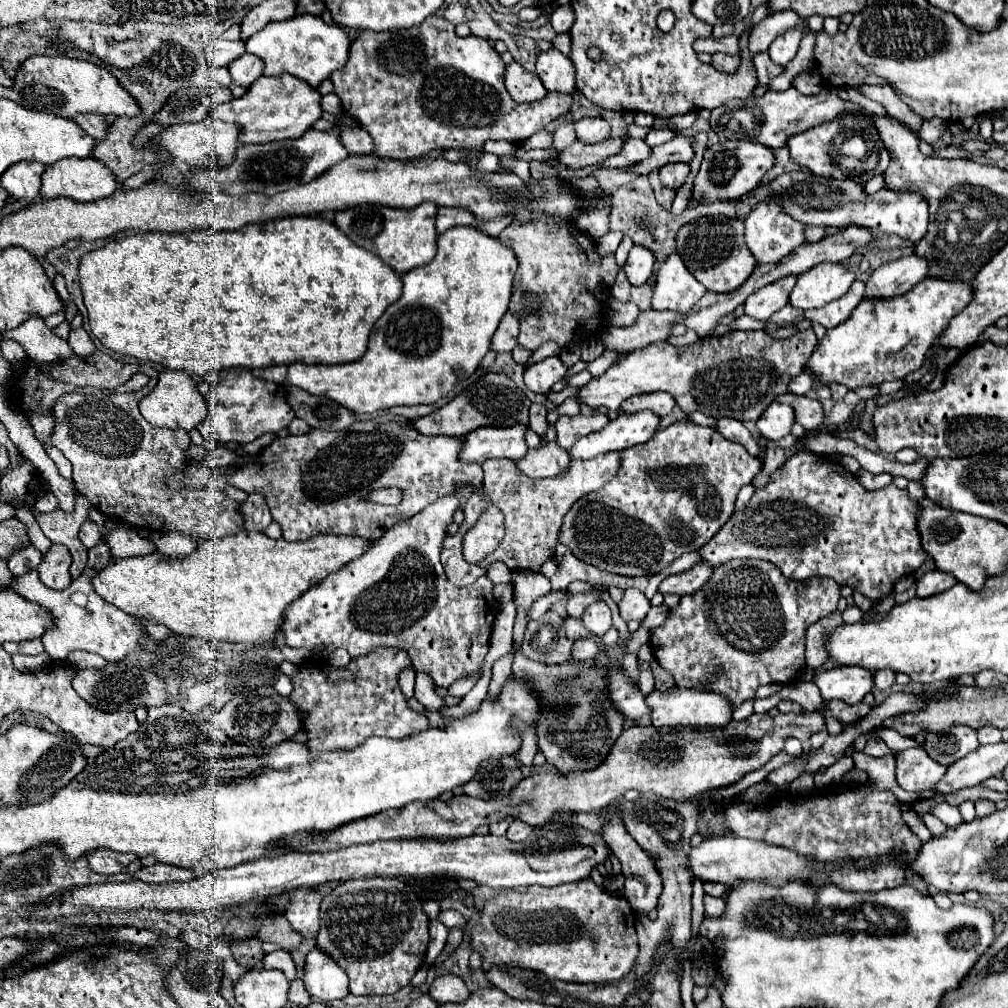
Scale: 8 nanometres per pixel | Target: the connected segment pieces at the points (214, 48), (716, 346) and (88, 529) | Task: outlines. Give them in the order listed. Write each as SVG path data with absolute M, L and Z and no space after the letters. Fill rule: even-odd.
M215 39L205 47L205 57L211 65L227 67L233 59L241 57L245 53L245 41L225 41Z
M811 329L795 331L789 339L773 339L767 331L733 331L725 337L707 337L695 345L673 347L667 341L637 349L619 365L593 377L577 395L581 403L619 411L619 405L643 393L667 391L685 413L701 411L709 417L753 421L779 397L789 393L793 377L805 371L805 361L815 351L817 337Z
M85 521L81 525L81 529L79 529L79 539L83 541L83 545L87 549L93 549L93 547L97 547L101 543L101 531L99 531L99 527L95 523Z

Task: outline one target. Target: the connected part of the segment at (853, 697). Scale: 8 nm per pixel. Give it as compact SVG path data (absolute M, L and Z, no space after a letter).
M835 667L813 677L813 681L825 701L839 699L849 705L861 703L873 689L873 673L861 667Z

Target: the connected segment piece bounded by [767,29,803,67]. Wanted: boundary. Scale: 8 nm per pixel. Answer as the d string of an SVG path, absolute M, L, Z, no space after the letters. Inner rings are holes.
M791 29L791 31L783 33L781 37L777 37L777 39L771 43L769 51L767 51L769 57L771 57L771 61L777 63L777 65L781 65L781 67L785 67L785 65L795 57L801 37L803 37L803 33L797 31L797 29Z

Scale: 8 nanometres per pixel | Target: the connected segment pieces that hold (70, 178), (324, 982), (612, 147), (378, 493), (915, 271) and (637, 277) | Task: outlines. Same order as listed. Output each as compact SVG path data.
M87 157L87 159L65 159L65 161L57 161L53 165L49 165L43 173L43 197L53 199L53 197L69 197L75 199L79 203L89 203L89 201L97 201L97 199L105 199L109 197L113 191L117 189L117 181L115 175L111 173L111 169L107 169L107 165L103 165L101 161Z
M313 949L307 955L303 981L309 995L323 1003L339 1001L349 993L345 971L331 957L325 957L325 953L319 949Z
M611 137L611 139L607 139L603 143L597 143L597 145L585 145L585 143L577 141L571 147L567 147L565 151L561 151L559 153L559 159L561 159L563 165L567 165L571 169L589 167L589 165L595 165L595 163L605 161L611 155L621 153L625 139L627 137L615 137L615 139Z
M396 487L374 489L369 493L368 499L378 504L397 505L401 502L402 494Z
M917 253L901 257L893 263L881 265L867 279L865 297L897 297L911 291L929 275L929 261Z
M635 245L629 253L625 267L623 267L629 283L635 285L635 287L645 285L647 279L651 277L651 273L653 273L653 263L655 263L655 255L649 249Z

